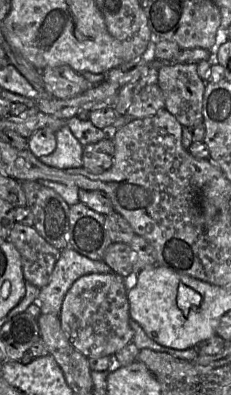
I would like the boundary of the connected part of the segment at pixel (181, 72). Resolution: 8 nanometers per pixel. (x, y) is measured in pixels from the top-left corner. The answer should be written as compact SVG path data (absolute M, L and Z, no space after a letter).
M165 64L159 69L157 84L164 95L165 108L184 127L191 128L203 123L203 98L206 81L198 75L197 64Z

